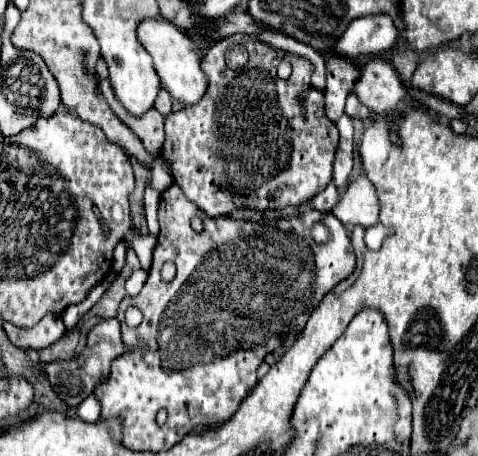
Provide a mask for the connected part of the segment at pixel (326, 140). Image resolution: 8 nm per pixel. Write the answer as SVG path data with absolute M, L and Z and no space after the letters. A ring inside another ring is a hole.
M225 37L209 47L201 61L201 69L209 77L205 97L199 103L165 117L165 145L161 149L161 157L169 163L173 181L183 189L185 197L209 217L227 215L245 207L263 211L267 207L293 205L297 209L331 181L339 137L335 123L325 115L325 95L305 83L279 79L277 65L281 59L289 59L289 53L273 49L255 37ZM235 43L245 45L249 51L249 61L241 69L229 69L225 63L225 51ZM301 89L307 91L303 105L297 101L297 93Z

